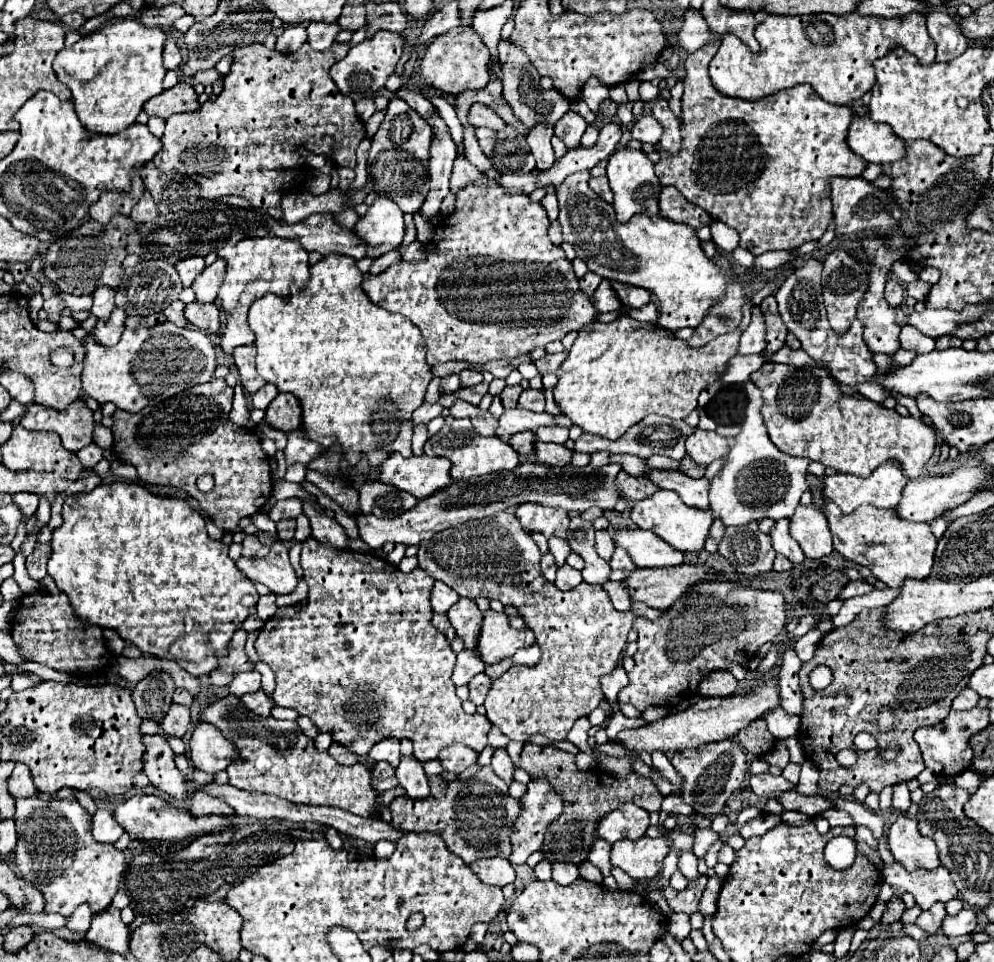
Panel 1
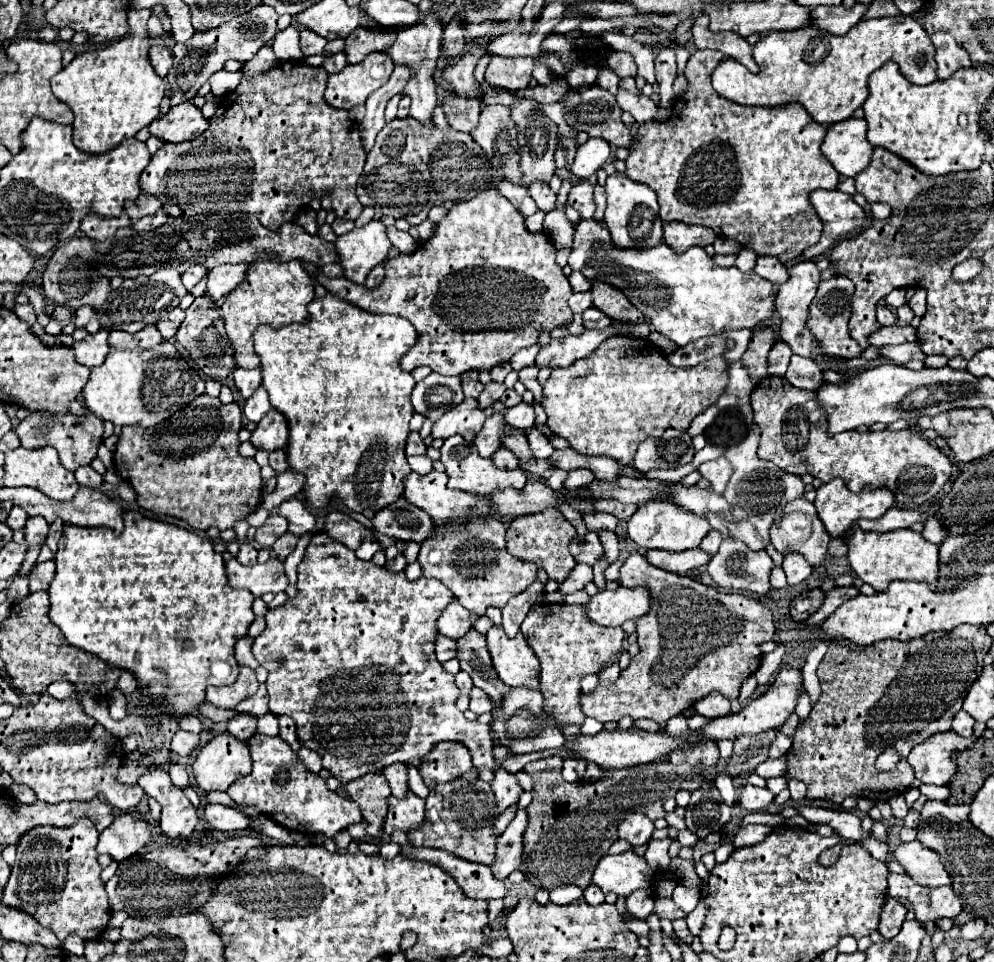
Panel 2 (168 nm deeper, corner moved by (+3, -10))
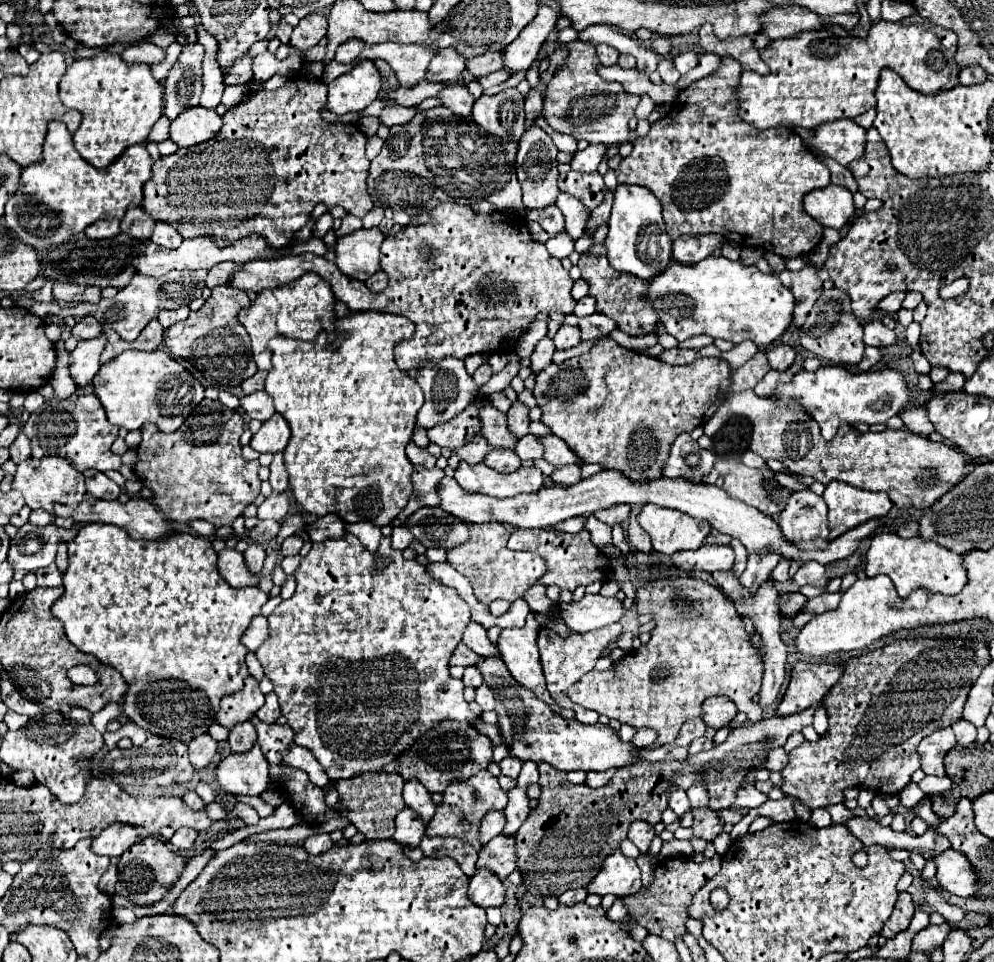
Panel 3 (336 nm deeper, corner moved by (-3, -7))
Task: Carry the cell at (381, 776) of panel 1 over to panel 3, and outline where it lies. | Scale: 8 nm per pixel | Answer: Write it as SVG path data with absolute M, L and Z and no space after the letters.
M376 771L376 773L362 773L358 777L350 777L346 781L336 781L334 783L338 793L340 793L340 803L342 809L348 809L348 813L364 813L362 817L354 815L350 821L362 831L366 839L392 839L394 835L394 817L398 809L404 807L402 801L402 775L400 773L386 773L386 771Z

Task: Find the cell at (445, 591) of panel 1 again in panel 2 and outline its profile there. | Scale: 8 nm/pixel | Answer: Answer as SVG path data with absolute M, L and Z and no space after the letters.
M452 602L440 616L438 620L438 630L440 634L452 638L452 640L460 640L462 636L466 636L472 628L472 622L470 622L470 612L460 606L458 602Z

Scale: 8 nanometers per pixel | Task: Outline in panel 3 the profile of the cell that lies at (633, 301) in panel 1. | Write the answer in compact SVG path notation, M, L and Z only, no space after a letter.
M584 255L578 261L578 267L582 271L582 279L590 283L590 295L596 299L596 311L604 313L606 317L614 319L618 329L622 329L628 335L646 335L652 333L652 329L658 323L658 317L652 309L652 305L642 297L646 283L638 277L630 277L630 273L618 273L610 269L610 263L606 257L590 257Z

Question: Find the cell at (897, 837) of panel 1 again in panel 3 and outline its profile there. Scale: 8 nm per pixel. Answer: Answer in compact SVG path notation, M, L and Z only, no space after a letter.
M946 849L946 853L940 853L932 859L936 863L936 881L940 887L948 893L954 893L958 897L972 897L976 891L976 875L970 869L968 859L954 851Z

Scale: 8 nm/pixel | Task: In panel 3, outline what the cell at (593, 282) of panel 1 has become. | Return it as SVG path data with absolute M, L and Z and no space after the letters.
M590 295L582 297L582 299L576 303L576 307L574 307L574 313L576 313L578 317L592 315L594 311L596 311L596 301L594 301L594 297L590 297Z

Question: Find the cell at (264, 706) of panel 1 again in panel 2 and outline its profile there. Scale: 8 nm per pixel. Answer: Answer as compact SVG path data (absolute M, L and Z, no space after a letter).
M238 714L236 718L232 718L228 722L228 732L242 742L248 742L252 738L252 734L256 734L256 720L252 720L252 716L244 716Z

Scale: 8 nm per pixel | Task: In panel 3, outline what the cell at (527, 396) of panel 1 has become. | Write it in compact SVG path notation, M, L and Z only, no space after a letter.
M516 401L510 411L508 411L508 427L516 437L524 437L528 435L528 425L530 425L530 417L528 417L530 409L526 405L522 405L520 401Z

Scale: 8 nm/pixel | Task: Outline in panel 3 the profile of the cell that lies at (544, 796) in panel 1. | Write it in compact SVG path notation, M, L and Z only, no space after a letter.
M498 835L490 843L484 845L480 857L478 857L478 867L488 867L494 871L502 881L516 869L516 853L514 853L516 837L504 837Z

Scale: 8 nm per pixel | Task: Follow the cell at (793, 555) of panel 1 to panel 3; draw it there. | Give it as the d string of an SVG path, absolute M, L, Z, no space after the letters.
M806 561L806 565L800 565L794 575L794 581L798 585L818 585L818 587L828 583L824 567L818 565L816 561Z

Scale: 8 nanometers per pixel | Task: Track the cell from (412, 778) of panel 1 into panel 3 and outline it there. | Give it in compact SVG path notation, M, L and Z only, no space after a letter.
M404 807L404 809L396 815L394 841L400 843L400 845L418 847L420 839L424 837L424 829L426 829L426 825L422 825L422 821L418 821L418 815L416 815L414 811L410 811L408 807Z

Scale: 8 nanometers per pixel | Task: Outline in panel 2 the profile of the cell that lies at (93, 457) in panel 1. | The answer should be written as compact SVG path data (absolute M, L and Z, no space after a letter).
M92 466L78 468L74 474L76 474L78 484L80 484L80 486L84 486L84 488L90 488L90 490L98 490L98 488L100 488L100 484L104 482L104 478L102 478L102 476L92 468Z

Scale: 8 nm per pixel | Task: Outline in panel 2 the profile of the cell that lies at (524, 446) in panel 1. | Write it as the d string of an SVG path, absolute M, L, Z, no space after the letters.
M506 448L496 450L496 452L492 454L492 462L494 462L498 468L504 468L504 470L514 470L514 468L518 468L518 458L516 458L512 452L508 452Z

